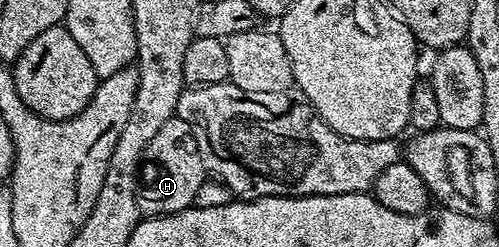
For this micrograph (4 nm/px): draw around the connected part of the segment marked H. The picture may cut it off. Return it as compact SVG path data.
M173 117L166 121L166 125L162 125L162 129L158 129L154 141L150 141L150 145L144 150L136 200L145 216L173 215L193 206L194 193L198 193L198 185L202 185L206 178L204 155L200 152L201 140L198 135L196 140L195 134L197 132L193 124Z

